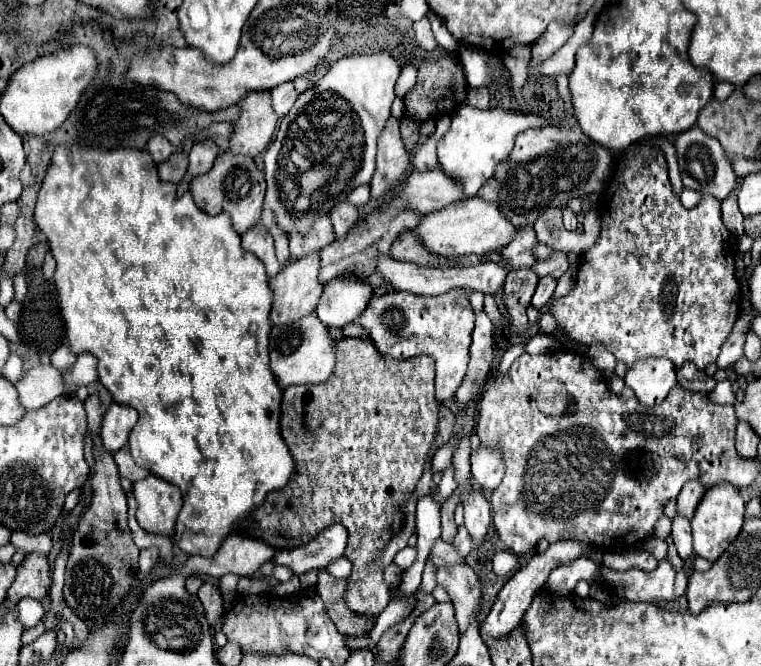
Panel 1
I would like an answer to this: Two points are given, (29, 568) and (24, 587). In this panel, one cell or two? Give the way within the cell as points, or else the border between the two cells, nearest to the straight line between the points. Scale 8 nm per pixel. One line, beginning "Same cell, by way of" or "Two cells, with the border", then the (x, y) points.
Same cell, by way of (31, 580)

